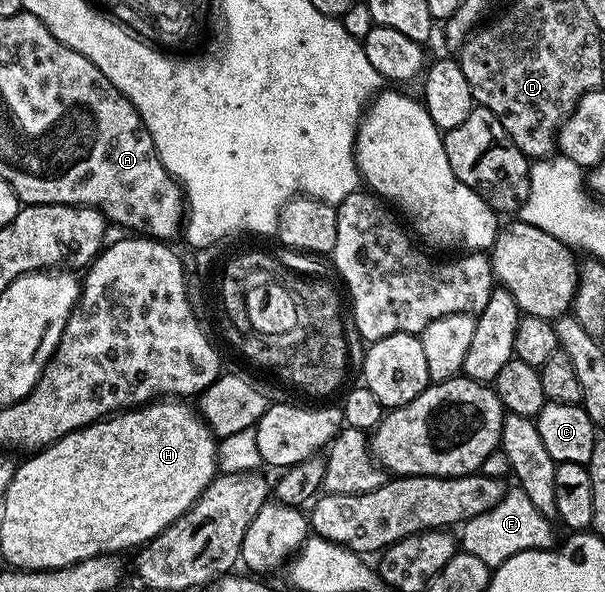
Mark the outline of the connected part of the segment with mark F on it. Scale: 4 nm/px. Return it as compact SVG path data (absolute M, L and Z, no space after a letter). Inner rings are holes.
M518 487L510 488L502 501L488 510L465 521L459 531L459 545L462 552L475 555L491 569L496 569L515 553L525 551L550 550L553 540L552 522L543 517L539 509L528 500Z

